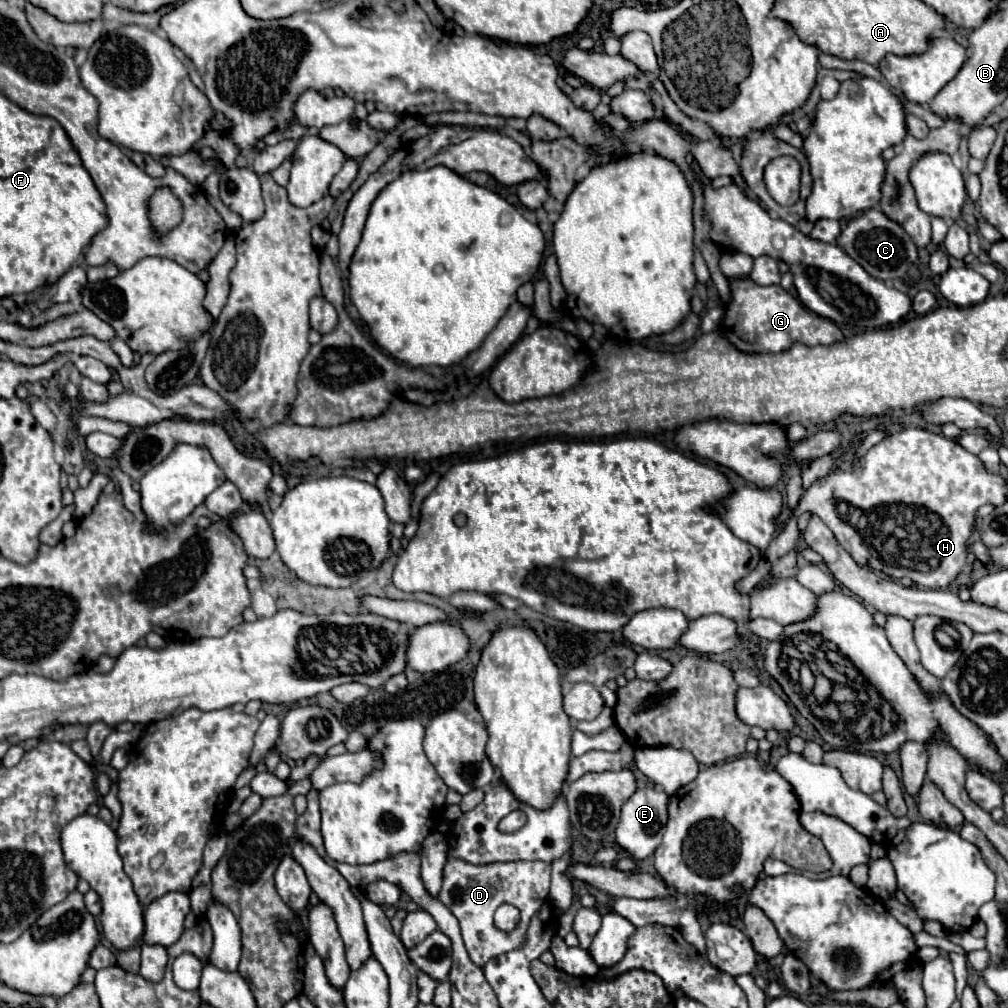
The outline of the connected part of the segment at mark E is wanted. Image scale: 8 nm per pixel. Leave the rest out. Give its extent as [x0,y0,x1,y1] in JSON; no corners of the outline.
[616,787,670,859]

